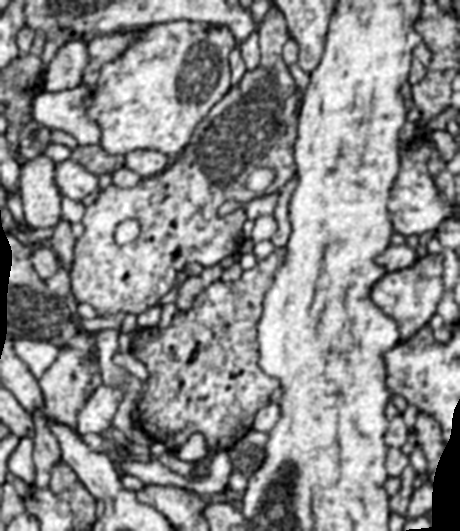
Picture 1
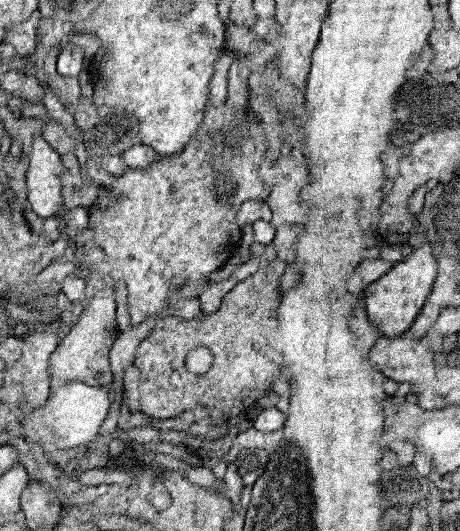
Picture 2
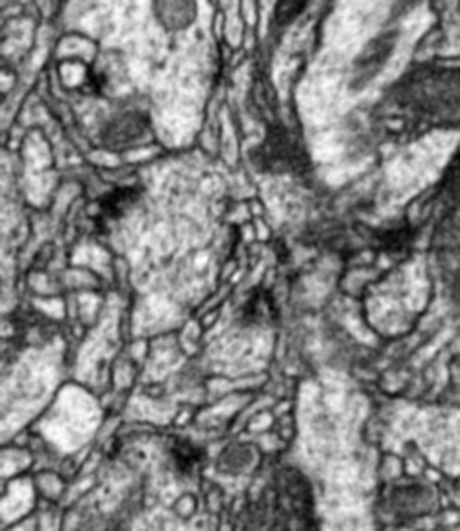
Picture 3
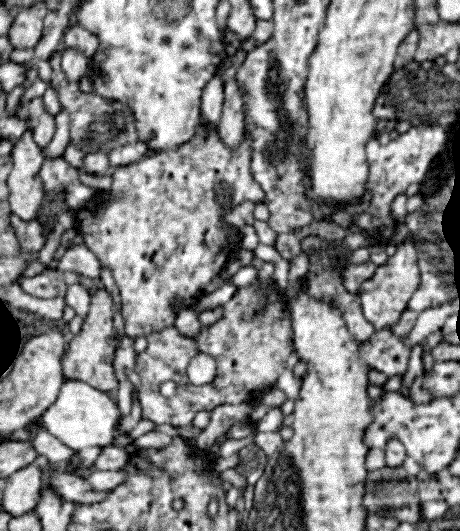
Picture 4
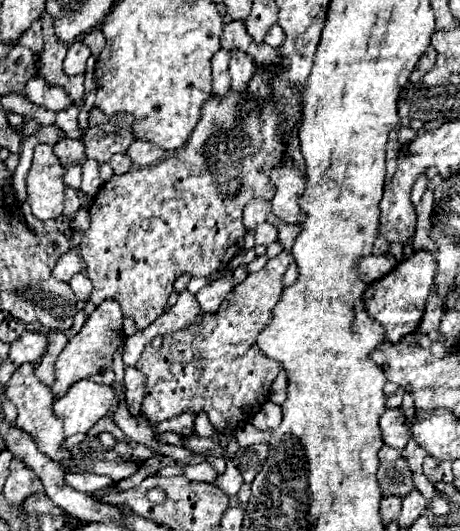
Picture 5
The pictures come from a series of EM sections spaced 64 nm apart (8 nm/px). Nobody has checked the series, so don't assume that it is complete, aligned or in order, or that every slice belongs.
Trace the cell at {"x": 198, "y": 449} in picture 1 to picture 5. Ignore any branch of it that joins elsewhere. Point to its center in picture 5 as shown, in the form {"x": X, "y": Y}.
{"x": 203, "y": 428}

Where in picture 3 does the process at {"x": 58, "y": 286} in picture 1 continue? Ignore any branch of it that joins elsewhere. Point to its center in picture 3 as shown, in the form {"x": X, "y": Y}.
{"x": 89, "y": 304}

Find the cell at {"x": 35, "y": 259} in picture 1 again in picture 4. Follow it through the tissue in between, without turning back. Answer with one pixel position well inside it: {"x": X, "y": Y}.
{"x": 51, "y": 284}

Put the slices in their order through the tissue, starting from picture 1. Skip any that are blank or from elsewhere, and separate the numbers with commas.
1, 5, 2, 4, 3

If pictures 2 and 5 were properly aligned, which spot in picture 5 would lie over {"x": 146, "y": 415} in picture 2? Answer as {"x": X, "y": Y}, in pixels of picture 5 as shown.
{"x": 144, "y": 415}

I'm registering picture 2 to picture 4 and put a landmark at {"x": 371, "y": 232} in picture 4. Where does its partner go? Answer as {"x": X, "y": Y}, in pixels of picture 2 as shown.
{"x": 382, "y": 230}

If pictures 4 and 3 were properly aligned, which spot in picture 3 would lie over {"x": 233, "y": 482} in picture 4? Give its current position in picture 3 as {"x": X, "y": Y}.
{"x": 216, "y": 479}

